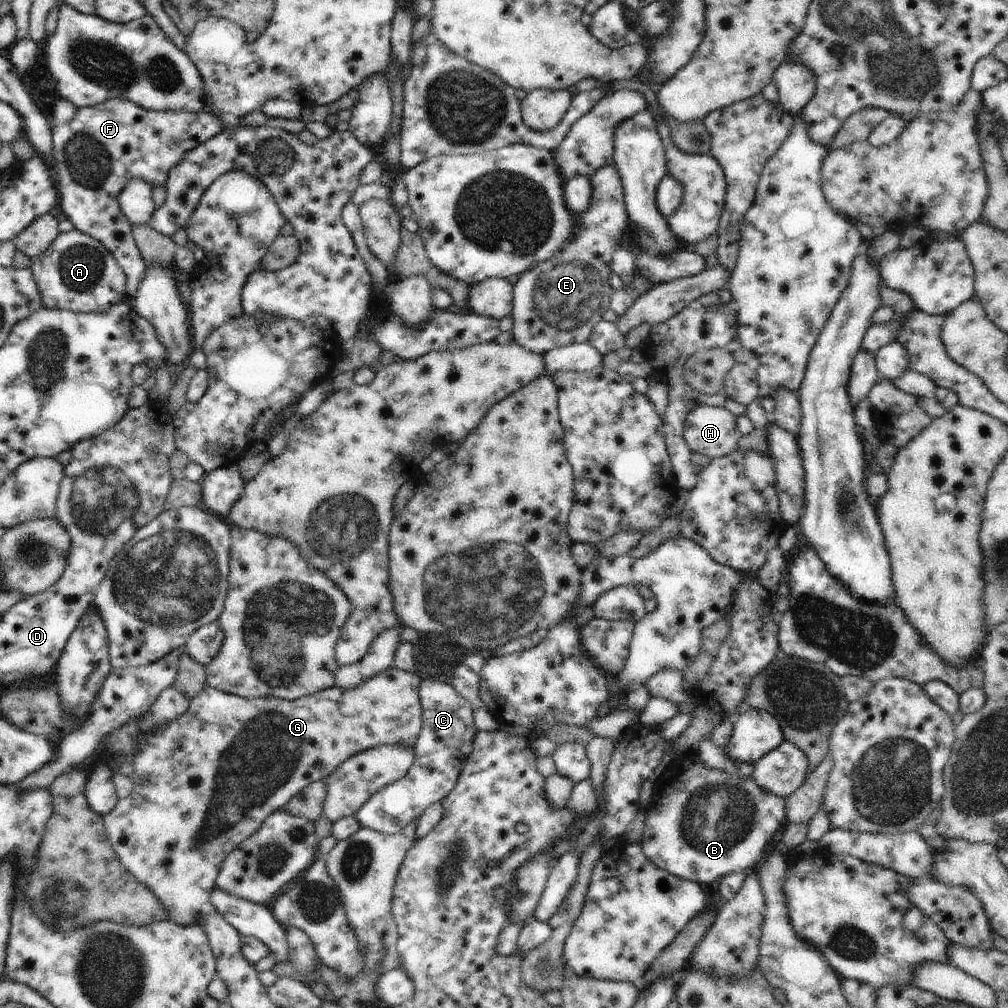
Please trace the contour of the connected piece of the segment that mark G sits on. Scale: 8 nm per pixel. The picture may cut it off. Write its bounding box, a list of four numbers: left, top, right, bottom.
[103,666,423,926]

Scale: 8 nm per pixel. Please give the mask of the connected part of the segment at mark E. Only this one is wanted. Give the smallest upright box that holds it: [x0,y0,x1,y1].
[510,165,628,354]

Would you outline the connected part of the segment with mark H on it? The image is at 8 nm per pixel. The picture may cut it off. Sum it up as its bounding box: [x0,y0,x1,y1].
[684,405,743,459]

